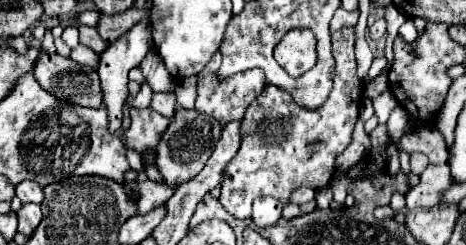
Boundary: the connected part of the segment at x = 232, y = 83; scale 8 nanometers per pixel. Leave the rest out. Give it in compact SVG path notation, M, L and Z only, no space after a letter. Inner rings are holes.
M216 53L212 57L212 61L204 67L204 71L198 75L198 97L196 97L196 109L200 113L206 113L210 117L214 117L222 127L230 121L242 121L242 115L246 113L246 107L262 93L266 79L264 79L264 71L262 69L250 69L226 79L218 77L218 69L220 69L220 53Z

